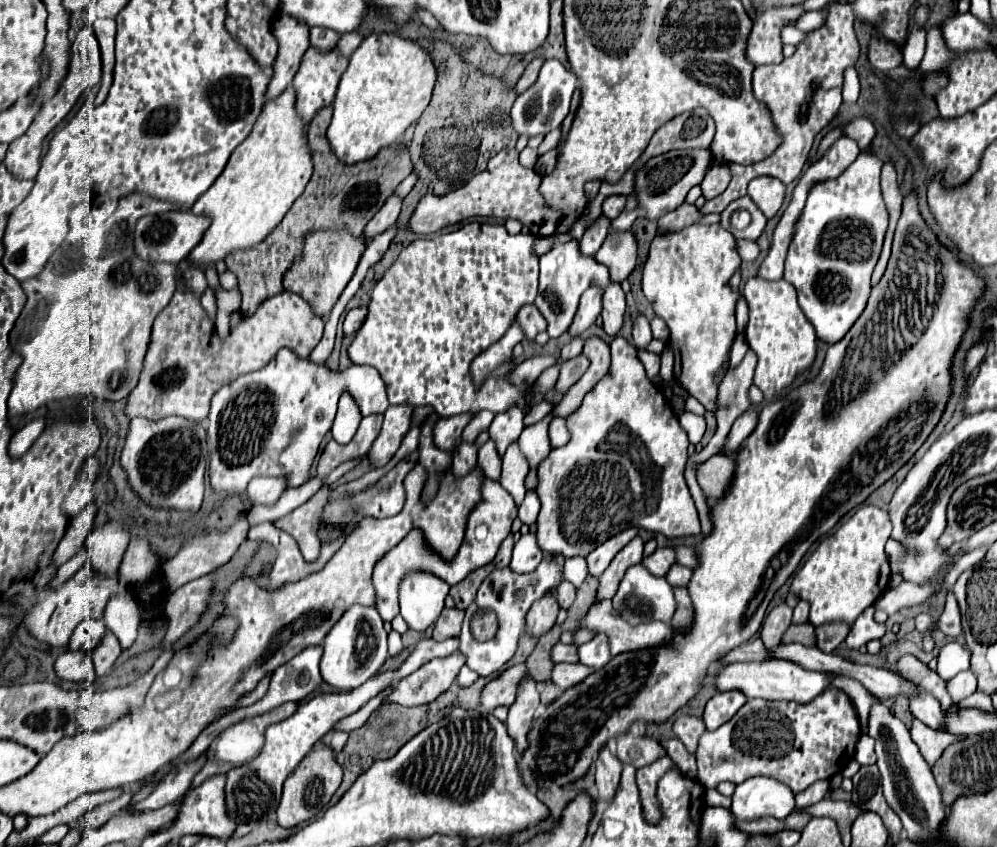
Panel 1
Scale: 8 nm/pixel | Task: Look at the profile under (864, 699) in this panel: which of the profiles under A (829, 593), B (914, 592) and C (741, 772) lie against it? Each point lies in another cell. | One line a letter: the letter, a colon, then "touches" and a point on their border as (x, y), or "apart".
A: apart
B: apart
C: touches (851, 701)

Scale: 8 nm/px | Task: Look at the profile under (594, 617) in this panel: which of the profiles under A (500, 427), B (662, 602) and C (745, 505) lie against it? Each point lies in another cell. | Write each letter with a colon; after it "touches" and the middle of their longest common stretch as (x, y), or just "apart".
A: apart
B: touches (635, 624)
C: touches (646, 646)

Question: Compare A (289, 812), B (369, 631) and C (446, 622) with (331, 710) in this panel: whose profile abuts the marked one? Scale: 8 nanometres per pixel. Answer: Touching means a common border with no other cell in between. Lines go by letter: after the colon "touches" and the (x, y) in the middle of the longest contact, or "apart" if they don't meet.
A: touches (291, 772)
B: touches (358, 685)
C: touches (444, 639)

